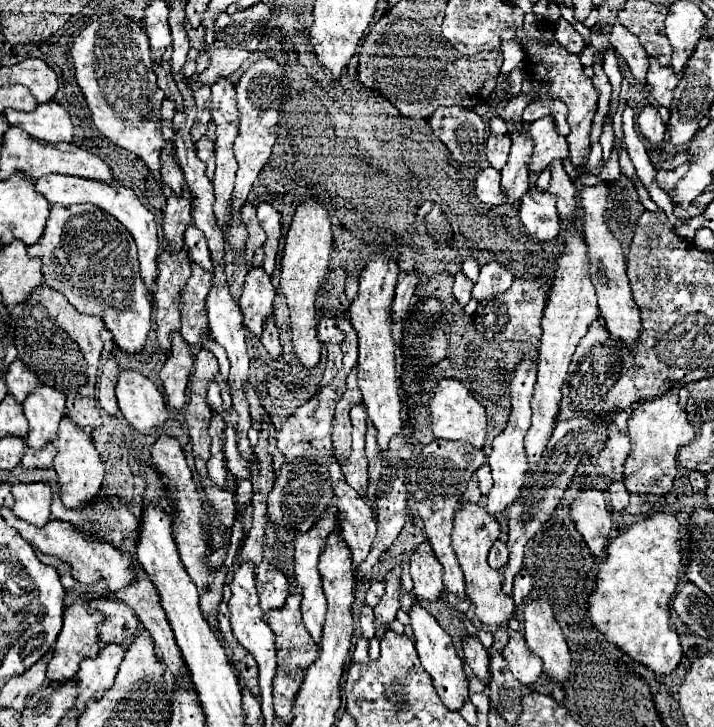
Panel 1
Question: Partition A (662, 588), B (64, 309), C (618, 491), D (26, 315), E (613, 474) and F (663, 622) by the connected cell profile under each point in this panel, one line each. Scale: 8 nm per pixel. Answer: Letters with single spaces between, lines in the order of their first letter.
A F
B D
C
E

